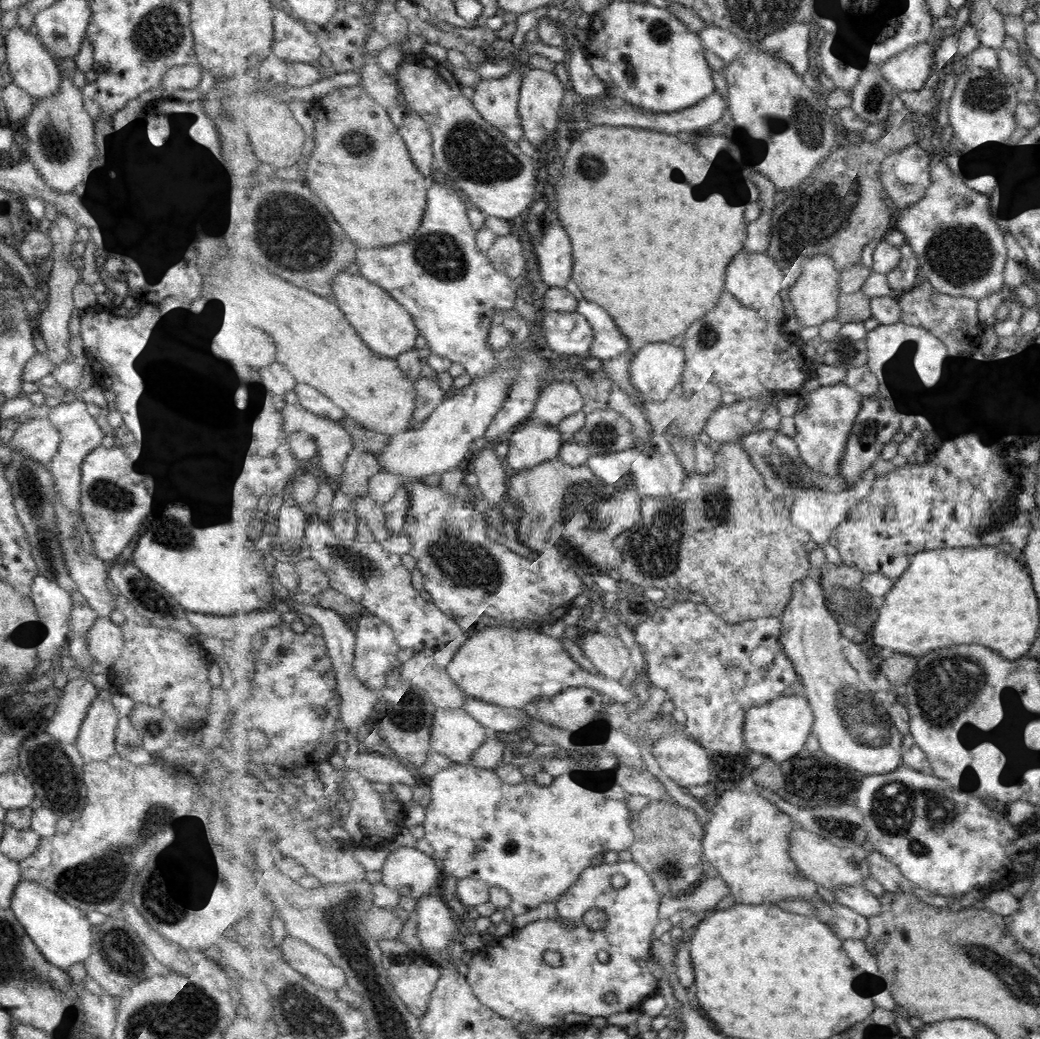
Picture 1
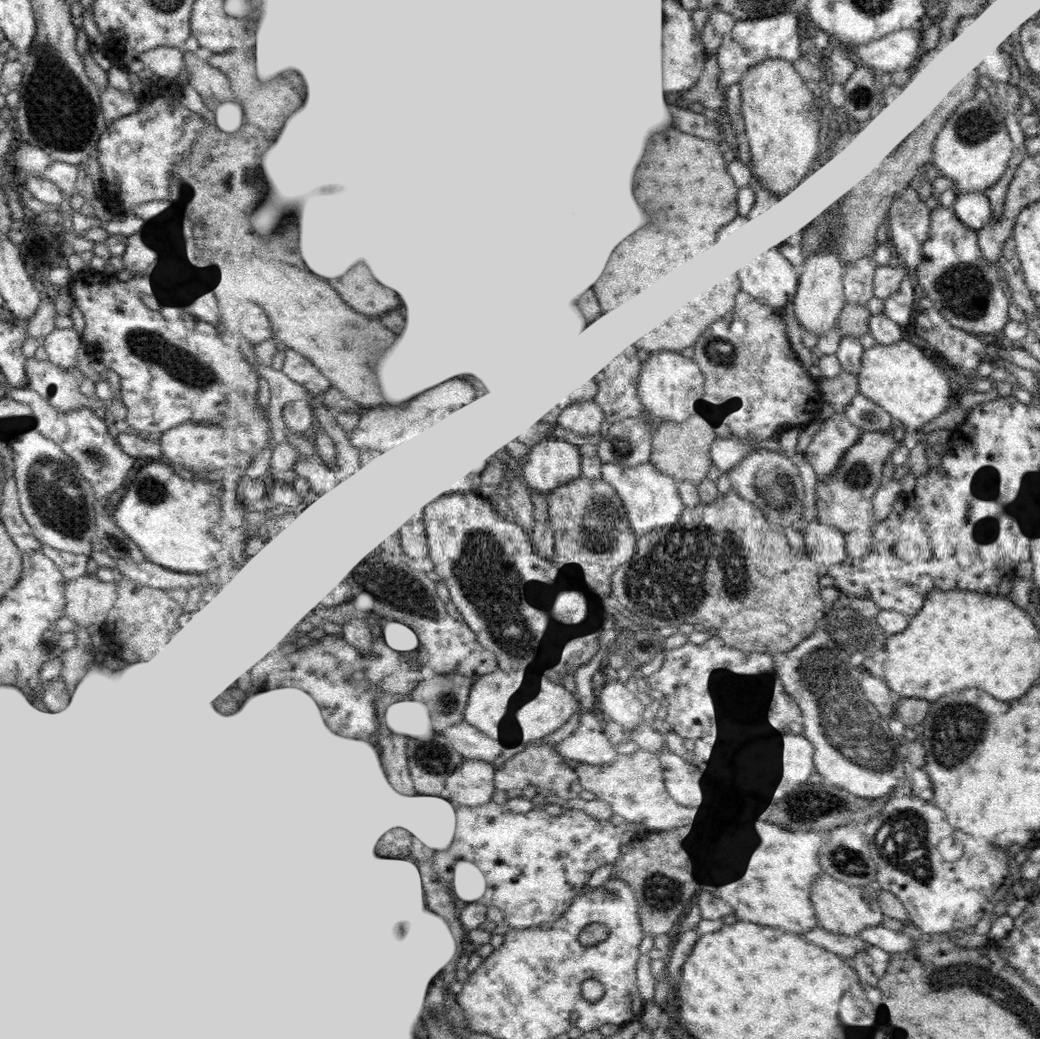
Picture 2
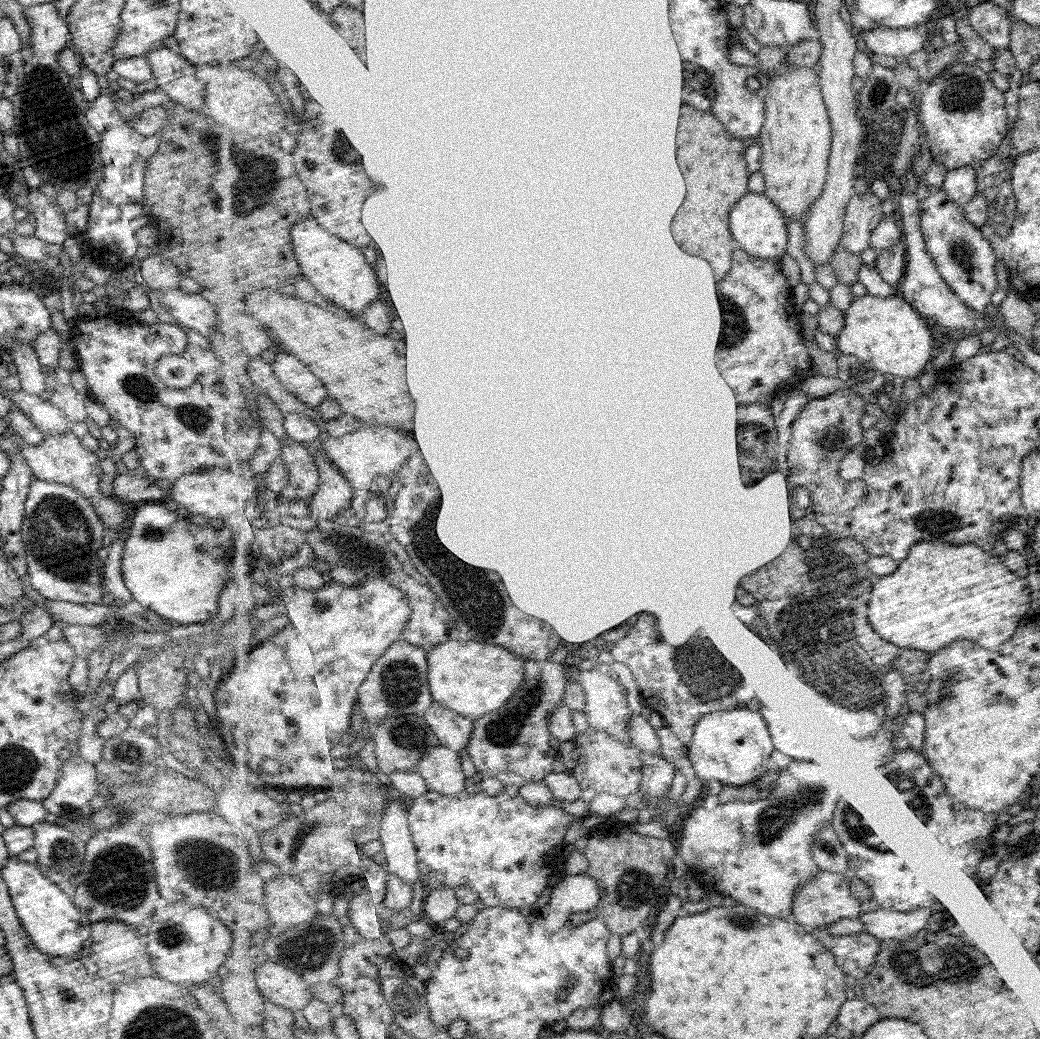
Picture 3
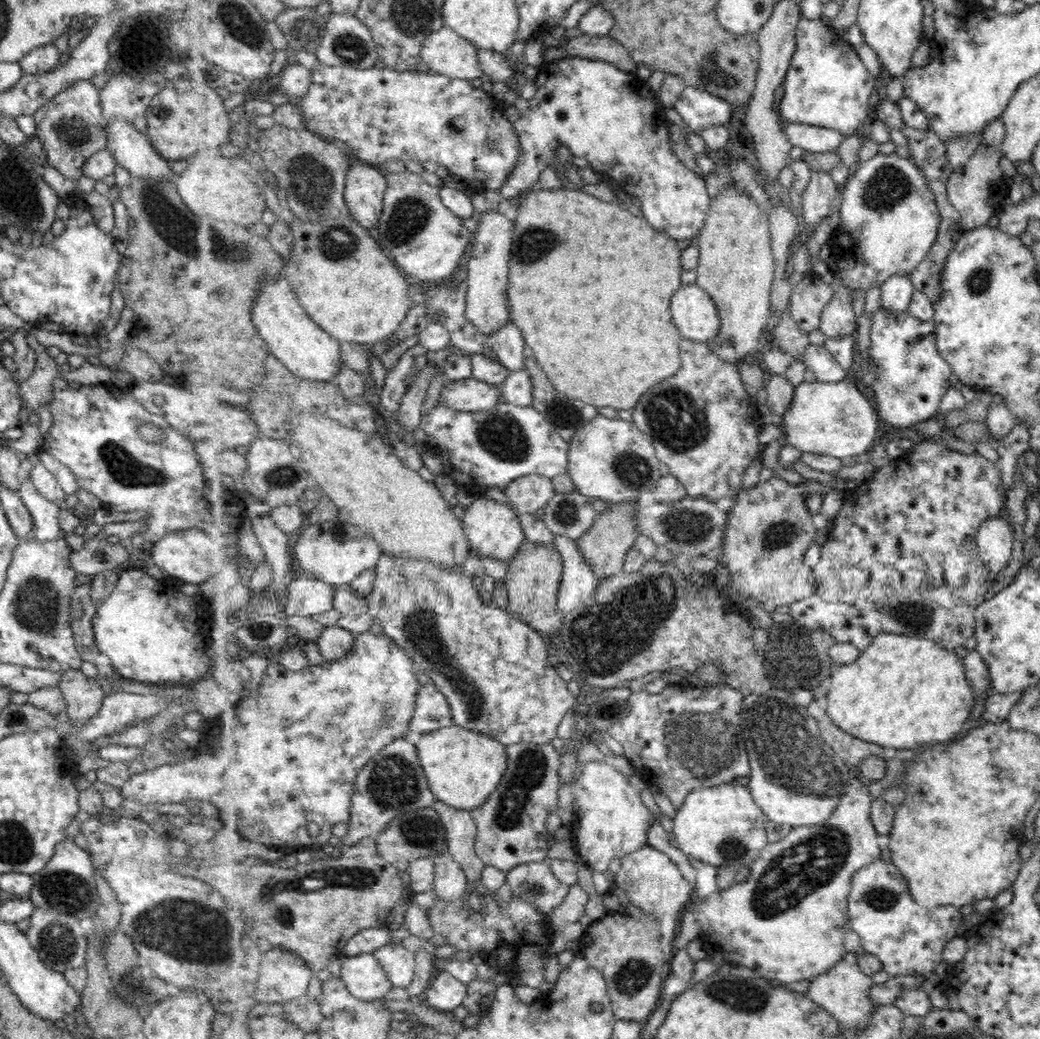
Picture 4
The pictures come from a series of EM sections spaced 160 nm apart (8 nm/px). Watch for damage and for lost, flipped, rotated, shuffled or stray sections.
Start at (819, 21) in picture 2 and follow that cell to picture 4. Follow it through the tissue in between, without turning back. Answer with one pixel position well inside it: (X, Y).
(829, 86)

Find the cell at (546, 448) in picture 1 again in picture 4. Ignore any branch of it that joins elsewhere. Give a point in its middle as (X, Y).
(494, 528)

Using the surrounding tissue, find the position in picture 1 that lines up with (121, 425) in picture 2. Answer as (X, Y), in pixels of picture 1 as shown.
(129, 456)

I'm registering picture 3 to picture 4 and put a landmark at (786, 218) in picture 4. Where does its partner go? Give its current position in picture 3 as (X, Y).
(844, 125)

